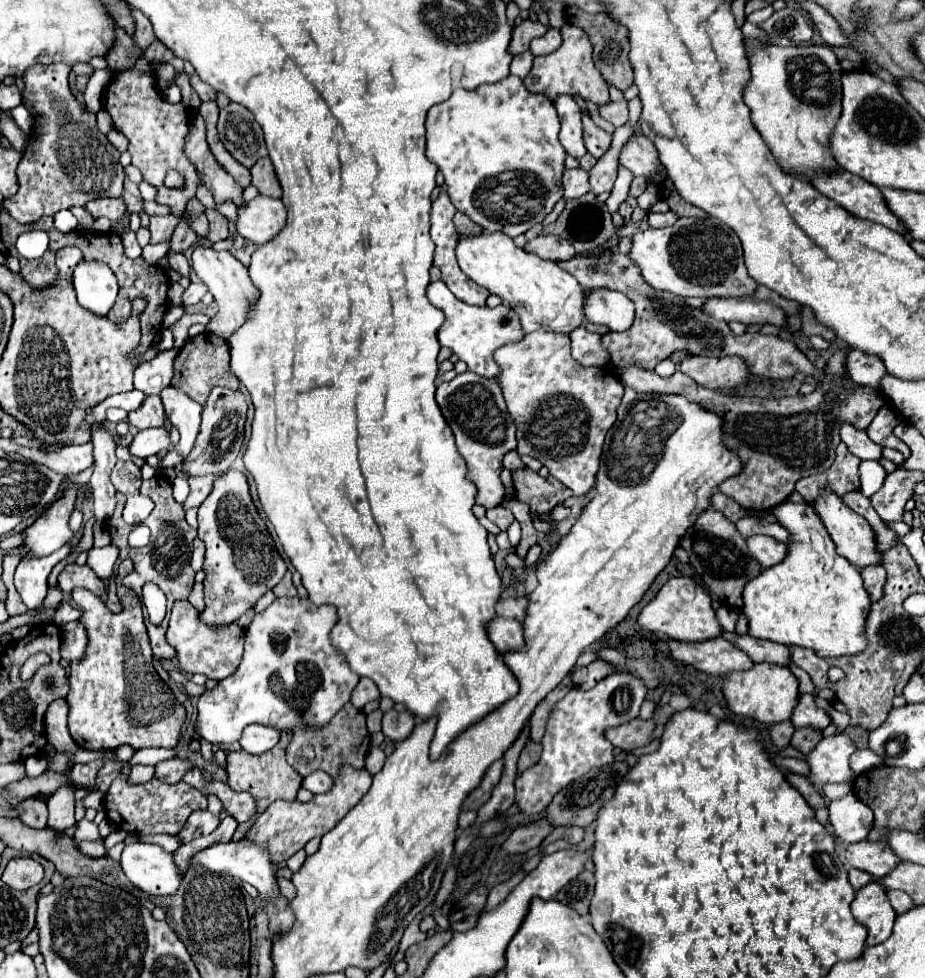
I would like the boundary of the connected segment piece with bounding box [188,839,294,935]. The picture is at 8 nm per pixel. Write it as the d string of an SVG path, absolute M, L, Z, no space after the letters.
M244 839L242 841L230 841L230 843L216 843L216 845L210 845L208 849L204 849L202 853L196 853L190 859L188 867L204 867L212 873L232 875L232 877L238 877L240 881L246 881L252 887L256 887L260 897L266 903L266 913L270 917L270 935L278 935L278 931L286 931L286 927L290 927L294 923L294 915L292 915L290 907L286 907L288 899L284 899L280 895L278 885L276 885L276 877L274 877L274 871L272 871L270 857L262 847L258 847L254 843L248 843Z

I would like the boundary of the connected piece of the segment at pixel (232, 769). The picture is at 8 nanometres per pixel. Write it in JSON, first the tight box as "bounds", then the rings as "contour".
{"bounds":[226,731,302,815],"contour":[[[282,731],[280,743],[276,747],[272,747],[270,751],[262,753],[262,755],[250,755],[246,751],[232,751],[226,755],[226,771],[228,771],[227,783],[234,791],[248,791],[250,795],[254,795],[258,799],[258,815],[272,805],[276,799],[284,799],[284,801],[296,801],[296,793],[302,785],[302,777],[286,763],[284,757],[284,749],[290,741],[292,733],[290,731]]]}

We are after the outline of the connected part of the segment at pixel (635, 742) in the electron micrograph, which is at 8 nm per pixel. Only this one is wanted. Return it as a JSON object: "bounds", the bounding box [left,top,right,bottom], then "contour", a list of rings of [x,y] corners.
{"bounds":[606,719,656,751],"contour":[[[634,719],[630,723],[624,723],[620,727],[608,729],[606,737],[612,741],[614,747],[620,747],[624,751],[632,751],[636,747],[644,747],[652,741],[652,733],[656,729],[654,719]]]}

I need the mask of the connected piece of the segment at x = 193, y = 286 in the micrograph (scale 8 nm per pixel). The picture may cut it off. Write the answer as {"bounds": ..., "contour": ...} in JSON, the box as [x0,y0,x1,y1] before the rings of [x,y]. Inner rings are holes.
{"bounds":[182,283,206,305],"contour":[[[190,283],[190,287],[182,295],[182,301],[184,301],[184,305],[194,305],[204,297],[204,293],[206,293],[204,283]]]}

